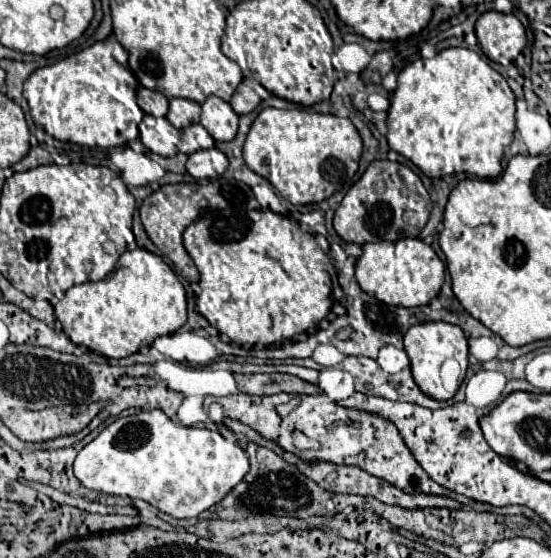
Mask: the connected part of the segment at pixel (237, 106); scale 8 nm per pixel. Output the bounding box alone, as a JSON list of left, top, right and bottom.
[230,77,268,115]

